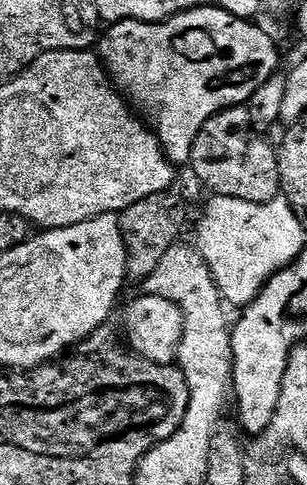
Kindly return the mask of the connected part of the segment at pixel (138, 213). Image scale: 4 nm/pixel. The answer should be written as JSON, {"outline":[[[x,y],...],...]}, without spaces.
{"outline":[[[174,191],[148,195],[120,214],[122,234],[126,244],[126,275],[131,282],[145,282],[156,271],[164,255],[179,244],[178,236],[186,225],[186,205],[174,194]]]}

